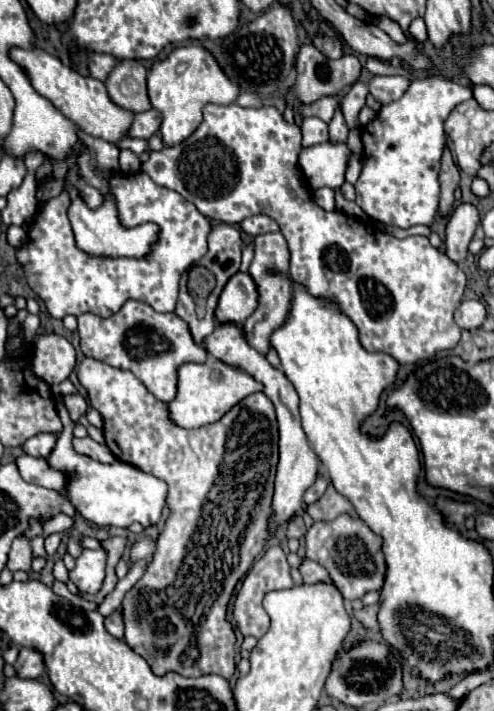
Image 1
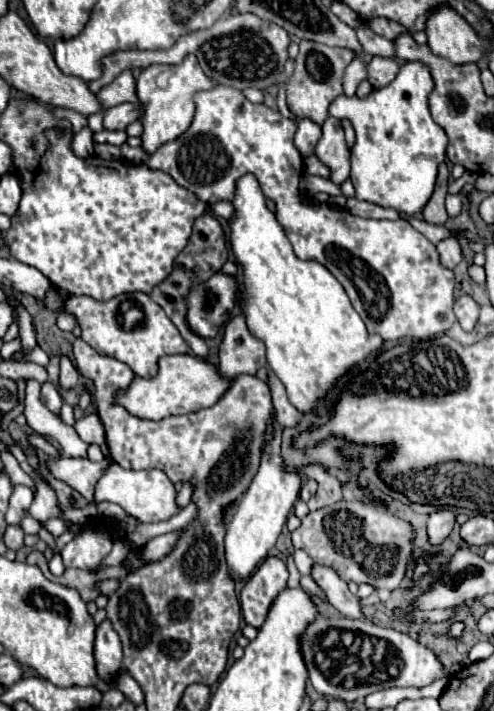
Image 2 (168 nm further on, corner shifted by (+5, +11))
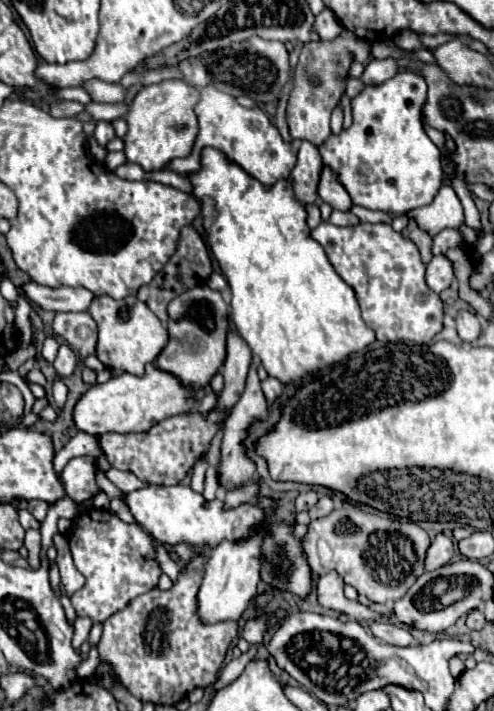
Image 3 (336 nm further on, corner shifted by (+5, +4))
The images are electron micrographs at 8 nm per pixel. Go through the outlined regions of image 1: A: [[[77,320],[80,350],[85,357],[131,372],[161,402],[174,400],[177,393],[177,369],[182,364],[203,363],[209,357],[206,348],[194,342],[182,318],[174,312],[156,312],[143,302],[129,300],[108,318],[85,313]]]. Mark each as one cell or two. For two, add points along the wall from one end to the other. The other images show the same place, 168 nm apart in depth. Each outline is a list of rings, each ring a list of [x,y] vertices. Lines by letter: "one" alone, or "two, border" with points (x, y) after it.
A: one

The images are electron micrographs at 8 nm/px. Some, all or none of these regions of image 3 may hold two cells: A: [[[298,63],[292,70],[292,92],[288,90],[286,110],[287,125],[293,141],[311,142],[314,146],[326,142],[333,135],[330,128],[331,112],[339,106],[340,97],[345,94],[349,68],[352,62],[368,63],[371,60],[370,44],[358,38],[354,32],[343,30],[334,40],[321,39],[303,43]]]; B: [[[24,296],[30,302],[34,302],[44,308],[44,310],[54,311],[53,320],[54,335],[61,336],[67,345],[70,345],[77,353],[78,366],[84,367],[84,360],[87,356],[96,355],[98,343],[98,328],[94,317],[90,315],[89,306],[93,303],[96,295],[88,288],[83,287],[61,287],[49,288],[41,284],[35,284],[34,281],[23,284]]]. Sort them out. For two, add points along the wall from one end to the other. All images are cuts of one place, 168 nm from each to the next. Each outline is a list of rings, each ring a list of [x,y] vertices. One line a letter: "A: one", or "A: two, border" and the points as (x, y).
A: one
B: two, border (88, 311), (57, 311), (55, 313)

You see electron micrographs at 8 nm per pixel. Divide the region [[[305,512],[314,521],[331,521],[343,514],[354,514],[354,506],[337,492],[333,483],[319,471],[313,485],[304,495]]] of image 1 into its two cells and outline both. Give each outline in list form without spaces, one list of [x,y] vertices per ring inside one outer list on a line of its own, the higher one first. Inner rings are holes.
[[[319,471],[317,478],[313,485],[305,492],[304,495],[304,505],[311,505],[315,503],[323,494],[325,493],[325,489],[327,489],[329,483],[329,479],[325,477],[323,472]]]
[[[329,482],[323,496],[315,503],[306,505],[304,511],[314,521],[331,521],[343,514],[354,514],[354,506]]]

